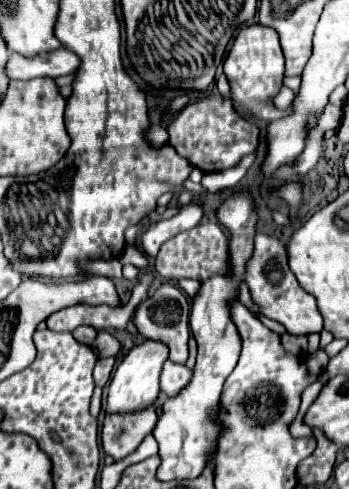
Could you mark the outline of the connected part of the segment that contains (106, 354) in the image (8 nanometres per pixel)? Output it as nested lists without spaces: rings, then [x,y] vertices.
[[[98,332],[92,348],[94,348],[94,354],[98,358],[110,358],[110,356],[118,356],[120,354],[120,342],[108,332]]]

